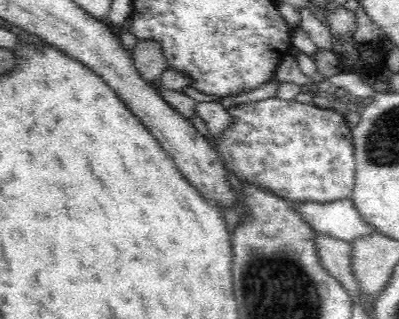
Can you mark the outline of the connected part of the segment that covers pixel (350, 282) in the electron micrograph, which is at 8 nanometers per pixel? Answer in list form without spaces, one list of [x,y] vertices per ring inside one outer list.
[[[316,233],[315,246],[325,270],[338,280],[354,303],[363,299],[362,287],[351,270],[352,244],[342,239]]]

